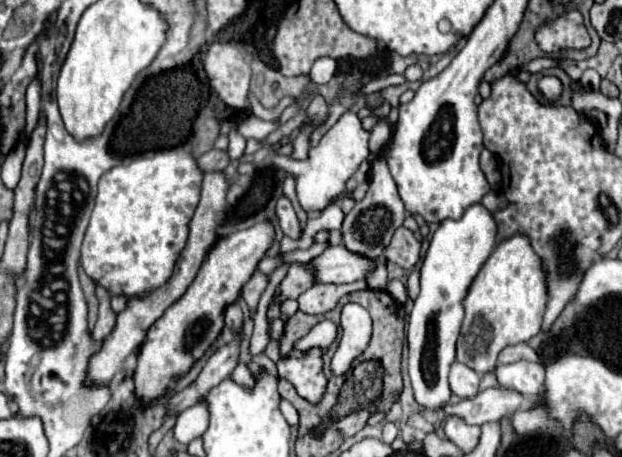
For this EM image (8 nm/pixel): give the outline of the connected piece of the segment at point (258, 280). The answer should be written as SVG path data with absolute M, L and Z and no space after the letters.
M256 270L242 289L241 298L247 303L252 317L256 313L258 302L268 282L268 276Z

